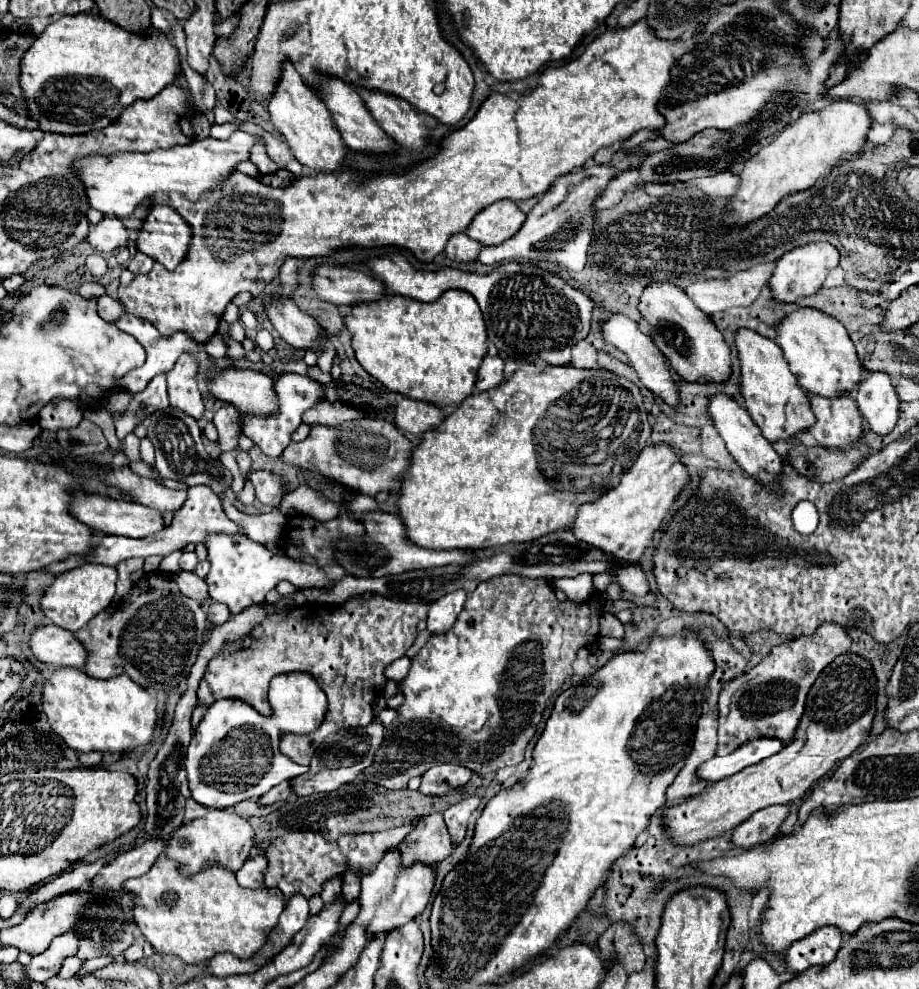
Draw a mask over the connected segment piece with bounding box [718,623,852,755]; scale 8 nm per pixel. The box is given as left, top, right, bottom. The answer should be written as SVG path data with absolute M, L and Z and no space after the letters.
M824 623L812 637L804 635L776 645L756 667L746 671L740 679L724 685L718 699L718 753L734 753L740 745L760 737L776 737L784 743L792 741L804 715L806 695L818 673L850 647L852 637L844 627L840 629L836 623Z

